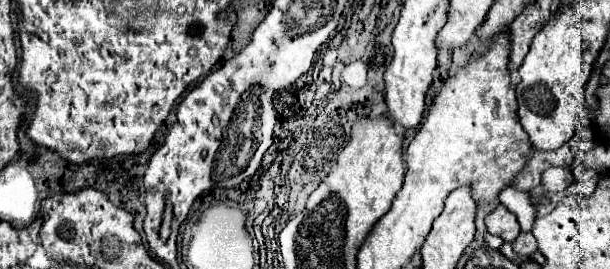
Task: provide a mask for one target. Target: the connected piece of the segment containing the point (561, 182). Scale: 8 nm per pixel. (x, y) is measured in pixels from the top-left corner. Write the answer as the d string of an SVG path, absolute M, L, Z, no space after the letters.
M547 168L541 176L541 186L545 192L561 192L573 182L573 172L569 168Z

